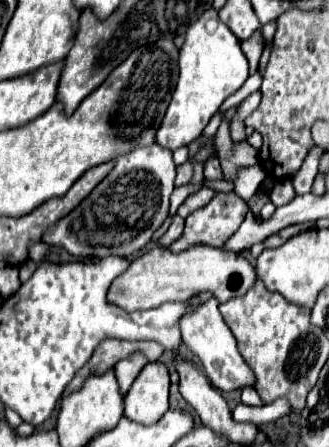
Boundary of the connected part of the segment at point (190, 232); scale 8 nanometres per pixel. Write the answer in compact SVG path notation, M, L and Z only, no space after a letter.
M217 192L207 206L187 216L185 232L177 242L171 244L171 250L177 252L189 248L191 244L223 246L245 220L245 214L247 202L243 198L233 192Z

